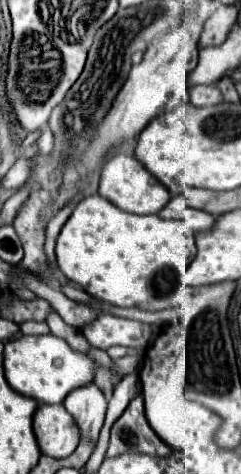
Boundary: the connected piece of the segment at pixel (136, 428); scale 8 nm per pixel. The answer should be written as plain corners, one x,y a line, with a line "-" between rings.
142,395
134,397
122,417
112,425
106,457
116,457
126,451
140,451
158,457
166,457
172,453
172,449
148,425

